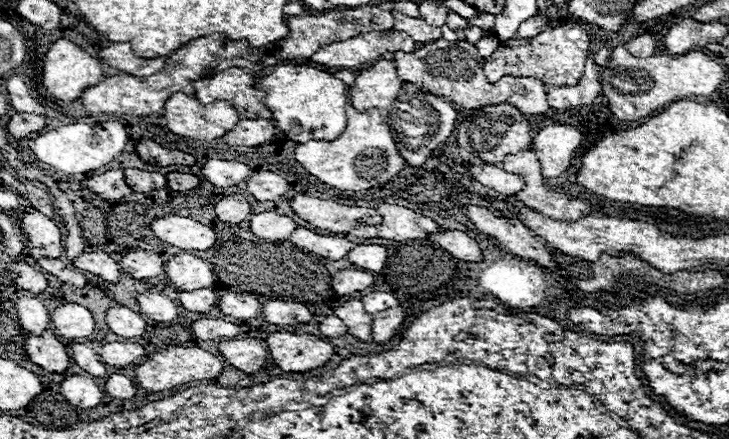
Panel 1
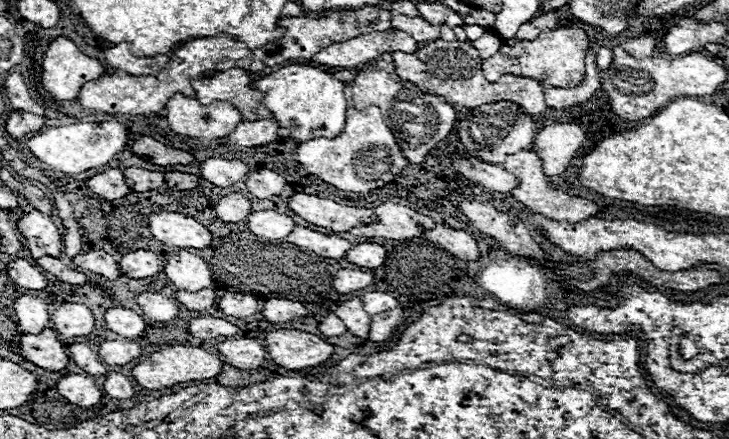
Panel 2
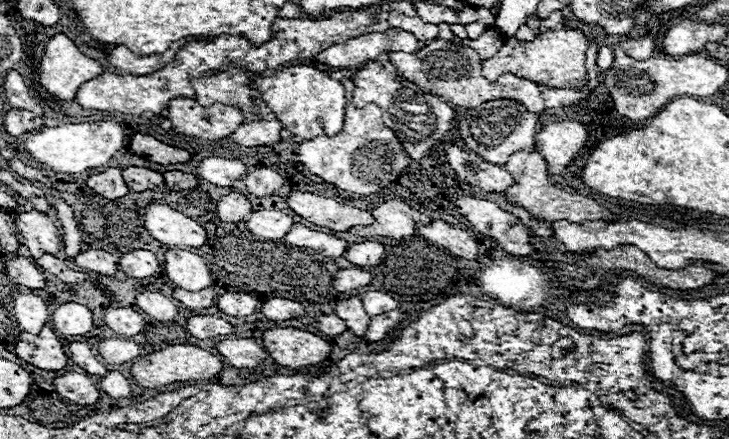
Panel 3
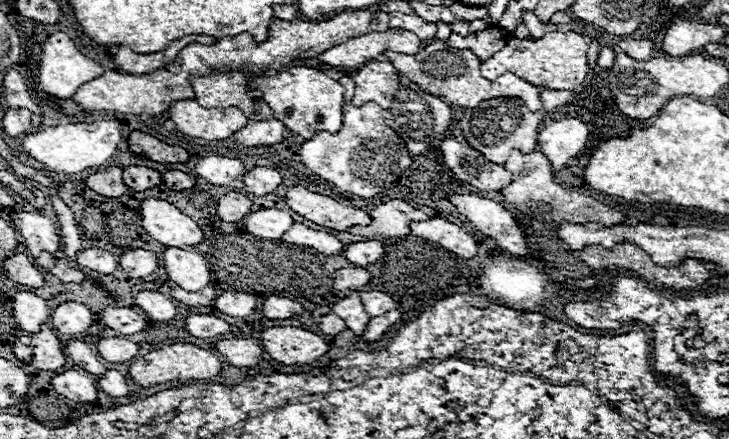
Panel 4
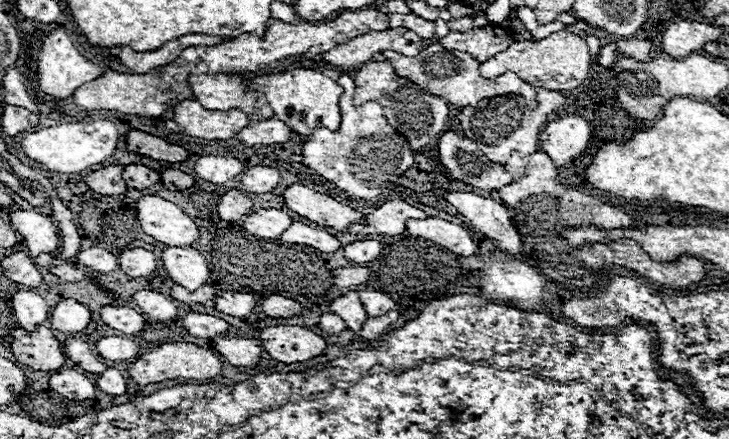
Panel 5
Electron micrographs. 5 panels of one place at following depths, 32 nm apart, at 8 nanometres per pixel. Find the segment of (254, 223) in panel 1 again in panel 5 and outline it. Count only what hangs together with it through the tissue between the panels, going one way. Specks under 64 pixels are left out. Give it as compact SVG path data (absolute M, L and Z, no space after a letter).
M262 208L262 210L252 212L250 216L246 216L244 230L252 236L278 238L290 224L292 224L292 218L284 210Z

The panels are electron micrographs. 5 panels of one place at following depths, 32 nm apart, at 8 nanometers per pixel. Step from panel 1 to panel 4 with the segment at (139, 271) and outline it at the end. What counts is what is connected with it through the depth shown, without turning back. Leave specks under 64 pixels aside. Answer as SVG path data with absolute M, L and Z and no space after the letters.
M134 248L120 256L120 268L130 278L146 278L158 268L158 258L154 252Z

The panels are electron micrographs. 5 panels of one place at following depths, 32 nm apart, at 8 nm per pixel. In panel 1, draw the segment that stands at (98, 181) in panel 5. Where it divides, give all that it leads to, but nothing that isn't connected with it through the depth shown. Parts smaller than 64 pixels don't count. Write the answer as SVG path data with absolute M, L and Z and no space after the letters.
M108 170L104 174L92 176L86 180L86 186L88 190L92 190L94 194L98 194L102 200L108 200L108 202L120 200L122 196L128 196L132 192L130 186L126 184L122 170Z

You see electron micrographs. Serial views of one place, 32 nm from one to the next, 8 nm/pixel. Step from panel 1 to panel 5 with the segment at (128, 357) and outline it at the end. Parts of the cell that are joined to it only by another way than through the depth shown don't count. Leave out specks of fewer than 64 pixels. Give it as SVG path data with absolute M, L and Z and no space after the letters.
M104 336L96 342L96 350L102 358L118 362L118 360L134 358L138 354L138 344L120 336Z

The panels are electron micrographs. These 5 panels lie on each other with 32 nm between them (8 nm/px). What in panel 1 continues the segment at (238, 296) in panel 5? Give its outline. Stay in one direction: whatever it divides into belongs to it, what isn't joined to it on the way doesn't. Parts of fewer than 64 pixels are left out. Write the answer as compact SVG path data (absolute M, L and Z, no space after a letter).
M228 292L218 300L218 308L222 310L222 314L226 316L234 316L240 320L246 318L254 318L260 312L260 302L256 300L254 294L236 294L236 292Z

